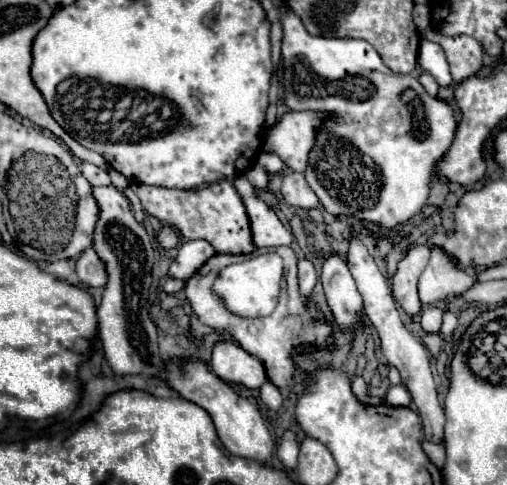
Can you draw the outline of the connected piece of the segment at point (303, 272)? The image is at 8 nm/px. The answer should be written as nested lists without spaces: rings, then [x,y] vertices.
[[[308,259],[298,261],[298,281],[300,281],[300,293],[302,295],[312,295],[312,289],[318,281],[312,261],[308,261]]]

